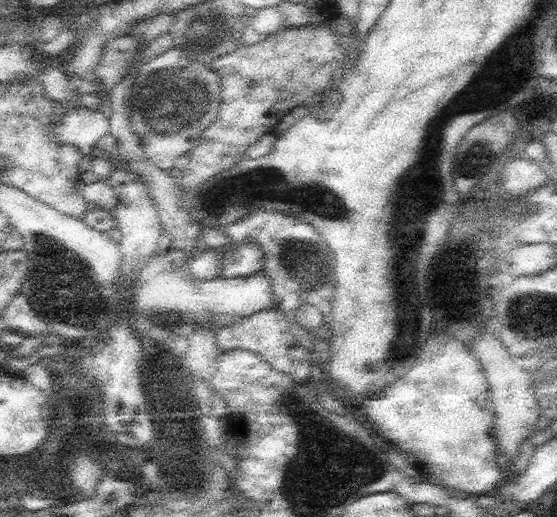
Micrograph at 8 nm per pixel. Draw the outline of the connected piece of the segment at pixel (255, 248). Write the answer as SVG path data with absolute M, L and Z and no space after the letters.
M229 243L223 253L223 267L219 279L251 277L263 271L265 251L257 243Z

